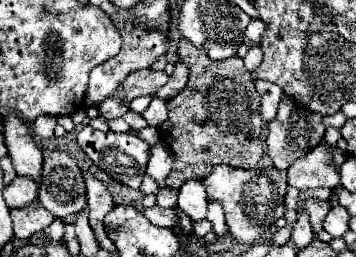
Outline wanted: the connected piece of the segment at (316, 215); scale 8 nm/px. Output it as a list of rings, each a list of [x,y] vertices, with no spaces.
[[[305,200],[303,202],[303,208],[307,208],[309,216],[311,216],[311,226],[313,226],[313,232],[321,232],[323,230],[323,220],[331,208],[331,202],[329,200]]]

